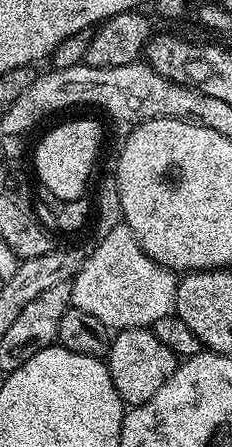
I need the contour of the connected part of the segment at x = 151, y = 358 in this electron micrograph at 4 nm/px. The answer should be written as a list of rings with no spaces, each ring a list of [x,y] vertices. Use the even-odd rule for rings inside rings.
[[[128,327],[119,330],[110,340],[110,349],[104,362],[110,369],[112,385],[116,385],[116,393],[120,393],[123,404],[138,407],[148,402],[156,389],[172,377],[172,373],[179,365],[179,358],[174,354],[160,337],[156,337],[153,330],[145,327]]]

